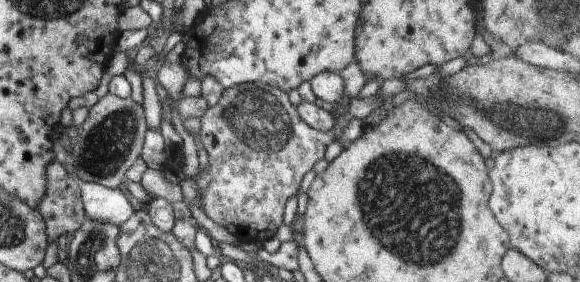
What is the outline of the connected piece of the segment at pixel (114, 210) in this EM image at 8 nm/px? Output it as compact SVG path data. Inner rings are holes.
M85 181L79 182L79 185L81 204L85 217L89 220L118 227L134 212L125 199L125 194L118 188L110 189Z

